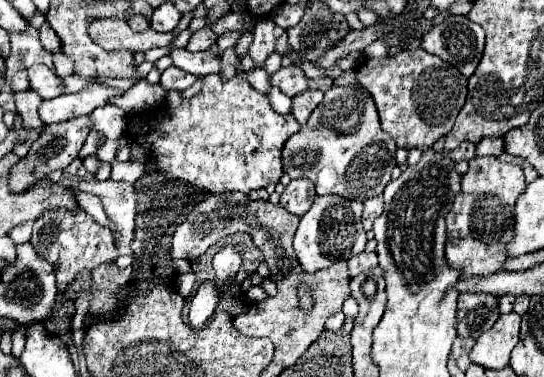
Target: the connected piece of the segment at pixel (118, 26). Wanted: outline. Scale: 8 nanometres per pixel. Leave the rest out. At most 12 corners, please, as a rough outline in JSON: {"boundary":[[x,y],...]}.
{"boundary":[[119,18],[93,20],[87,32],[95,44],[143,54],[171,46],[171,34],[153,28],[133,32]]}

